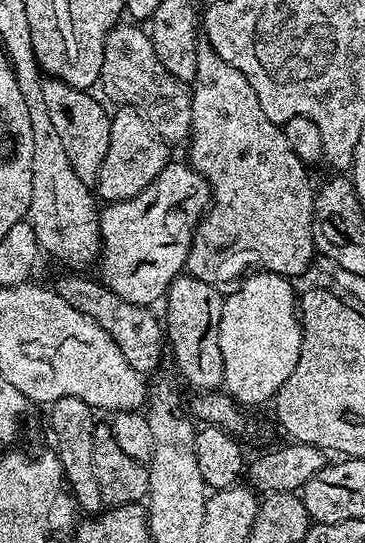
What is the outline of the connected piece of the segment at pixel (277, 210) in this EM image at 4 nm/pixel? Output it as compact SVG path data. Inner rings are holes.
M207 39L197 40L198 63L196 64L196 78L190 82L190 92L192 95L192 128L190 140L187 142L188 158L187 164L196 173L204 177L210 190L210 204L200 224L196 227L196 234L192 236L192 246L188 252L187 272L193 277L202 279L202 283L210 283L217 287L231 286L239 282L241 278L253 271L263 271L265 273L277 273L289 279L296 279L299 273L307 271L314 261L314 246L312 243L312 198L314 196L314 185L308 182L309 170L290 151L290 143L286 143L286 135L283 128L276 125L270 119L266 119L266 111L262 111L262 103L258 103L258 95L254 95L254 87L250 87L250 79L238 71L238 67L230 67L214 51L214 47Z

